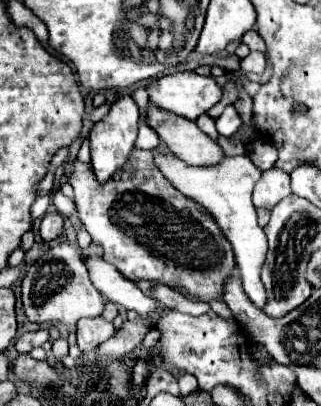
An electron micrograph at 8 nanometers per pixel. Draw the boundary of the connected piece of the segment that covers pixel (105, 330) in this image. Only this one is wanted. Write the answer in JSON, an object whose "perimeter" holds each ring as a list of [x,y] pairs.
{"perimeter":[[[102,315],[92,319],[80,319],[78,321],[78,347],[80,351],[92,351],[100,343],[104,343],[108,337],[112,337],[114,325],[106,321]]]}

